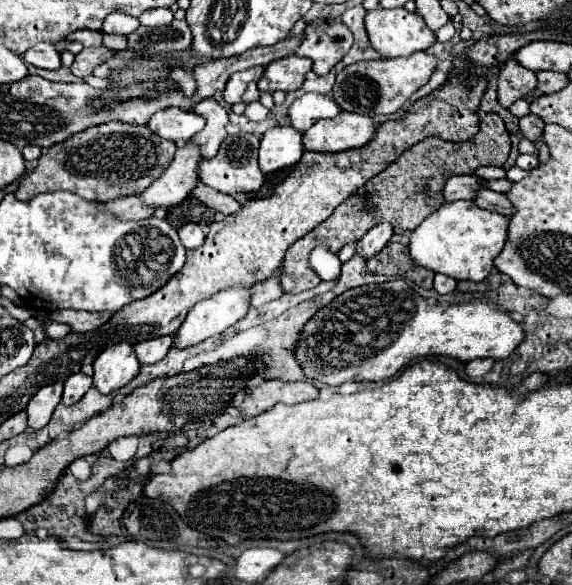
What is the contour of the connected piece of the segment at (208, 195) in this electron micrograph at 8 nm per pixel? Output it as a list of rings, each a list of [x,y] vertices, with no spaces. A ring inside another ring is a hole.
[[[197,180],[197,186],[193,188],[191,192],[193,198],[197,198],[199,202],[207,204],[209,208],[213,208],[215,212],[221,212],[221,214],[235,214],[239,212],[239,208],[243,206],[239,200],[235,200],[233,196],[229,194],[223,194],[219,190],[213,190],[209,188],[207,184],[203,184],[201,180]]]

